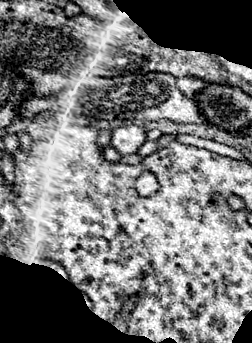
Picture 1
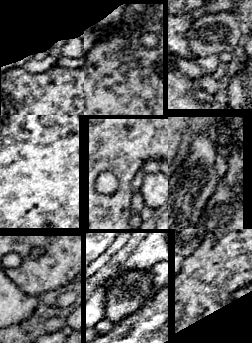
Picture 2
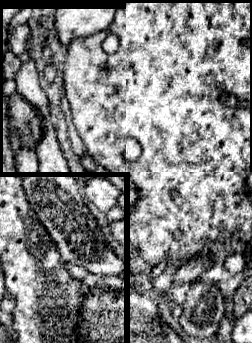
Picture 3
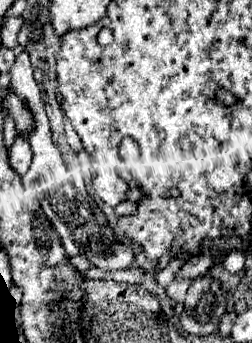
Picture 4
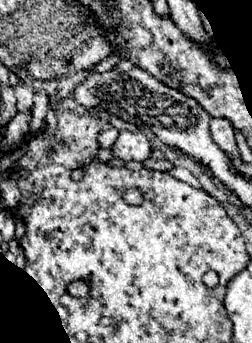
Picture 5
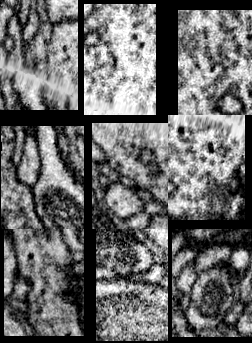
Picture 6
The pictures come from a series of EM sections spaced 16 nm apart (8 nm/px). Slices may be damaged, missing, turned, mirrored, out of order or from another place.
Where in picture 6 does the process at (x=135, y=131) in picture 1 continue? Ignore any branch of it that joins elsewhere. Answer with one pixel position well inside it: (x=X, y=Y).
(x=124, y=201)

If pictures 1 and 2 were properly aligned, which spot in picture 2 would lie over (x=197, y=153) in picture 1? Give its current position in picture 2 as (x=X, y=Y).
(x=104, y=243)

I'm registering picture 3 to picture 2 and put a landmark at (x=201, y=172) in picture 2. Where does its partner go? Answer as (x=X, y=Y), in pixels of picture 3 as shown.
(x=85, y=251)

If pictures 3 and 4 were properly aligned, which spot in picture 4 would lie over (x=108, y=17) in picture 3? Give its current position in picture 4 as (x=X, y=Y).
(x=102, y=9)

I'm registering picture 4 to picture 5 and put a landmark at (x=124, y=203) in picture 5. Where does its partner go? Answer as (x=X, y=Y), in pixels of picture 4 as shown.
(x=140, y=148)

